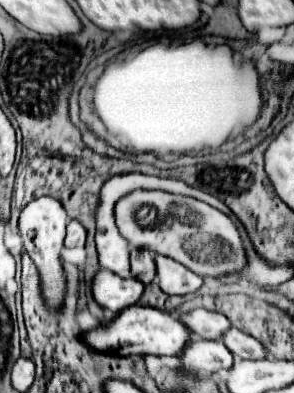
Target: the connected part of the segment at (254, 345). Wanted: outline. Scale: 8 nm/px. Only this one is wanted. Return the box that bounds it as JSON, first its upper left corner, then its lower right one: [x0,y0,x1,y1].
[225,328,269,360]

